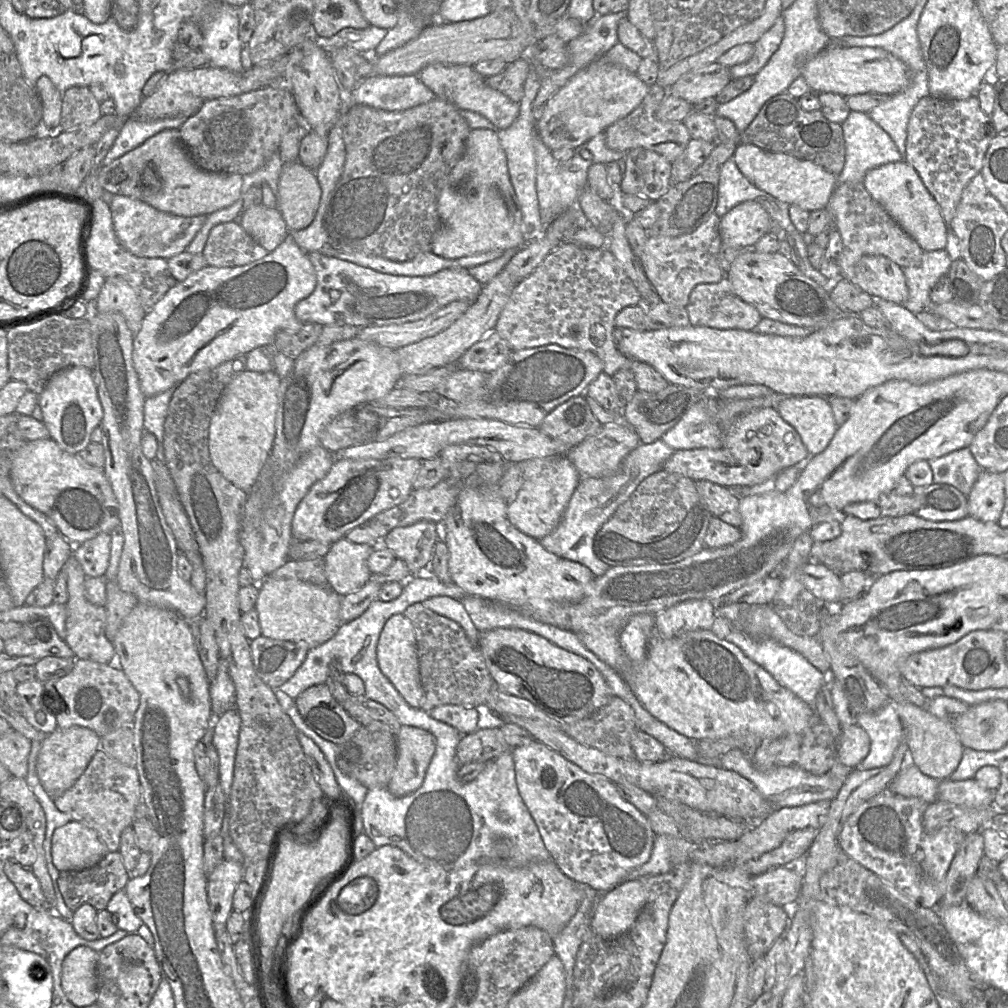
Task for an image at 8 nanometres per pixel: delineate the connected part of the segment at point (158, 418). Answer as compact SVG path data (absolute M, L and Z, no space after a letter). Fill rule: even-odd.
M176 386L171 387L162 393L146 398L144 404L144 432L148 431L156 436L158 441L156 458L160 462L164 462L164 450L162 445L164 423L175 388Z

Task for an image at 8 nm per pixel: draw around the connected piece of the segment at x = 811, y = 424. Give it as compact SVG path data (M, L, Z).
M788 396L779 401L776 410L796 430L810 456L825 449L838 427L829 399L824 396Z

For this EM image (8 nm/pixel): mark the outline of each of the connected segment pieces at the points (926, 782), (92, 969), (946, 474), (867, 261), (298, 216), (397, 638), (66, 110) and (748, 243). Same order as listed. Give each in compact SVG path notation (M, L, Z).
M908 746L902 759L901 769L888 787L891 793L916 797L927 803L933 803L938 800L940 781L922 773L914 763Z
M78 946L62 962L61 984L68 1000L77 1007L95 1004L98 998L96 964L99 953Z
M968 447L928 460L933 482L952 485L966 497L983 471Z
M865 255L855 266L853 283L873 298L904 305L909 291L903 269L881 255Z
M299 161L282 165L277 208L289 233L304 229L313 221L320 197L321 189L314 171Z
M395 614L385 623L377 644L377 661L382 673L390 680L405 701L413 708L421 708L421 684L417 642L411 621L404 614Z
M73 86L63 93L60 130L72 130L101 118L100 102L88 86Z
M742 202L721 217L721 243L735 249L753 248L769 232L770 220L769 214L759 203Z

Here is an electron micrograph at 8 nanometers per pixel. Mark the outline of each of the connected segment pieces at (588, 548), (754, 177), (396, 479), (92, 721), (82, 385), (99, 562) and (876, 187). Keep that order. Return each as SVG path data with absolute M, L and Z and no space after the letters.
M661 439L650 444L640 443L623 459L614 474L596 478L581 476L560 523L550 534L538 540L539 543L556 556L584 565L595 577L605 574L610 566L602 562L593 551L596 533L646 477L663 469L674 452Z
M738 144L732 159L756 187L788 205L796 205L809 212L824 209L838 183L837 176L812 161L769 152L753 144Z
M417 458L335 459L326 476L314 483L299 503L291 523L293 541L313 540L331 545L350 530L365 525L377 514L400 505L412 492L413 480L421 465L422 461Z
M76 659L73 669L64 677L44 682L44 702L56 717L58 728L83 726L95 731L100 738L116 729L133 725L136 711L140 705L140 695L126 674L116 663L103 664L91 660Z
M71 366L54 373L38 396L38 405L50 438L72 455L76 455L91 442L91 433L100 426L103 417L93 370L82 366Z
M100 533L92 539L76 544L72 551L87 577L103 576L110 558L111 534Z
M903 160L873 168L866 173L863 184L873 199L918 243L924 252L946 248L948 230L941 208L910 164Z

